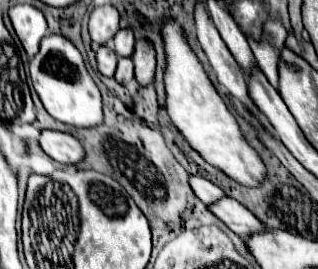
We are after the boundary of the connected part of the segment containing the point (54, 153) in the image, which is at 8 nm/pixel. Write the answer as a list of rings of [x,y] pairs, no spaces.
[[[41,130],[39,136],[39,146],[43,148],[43,152],[47,156],[51,156],[57,162],[65,162],[65,164],[77,164],[83,158],[83,150],[79,146],[79,142],[65,132],[57,132],[57,130]]]

